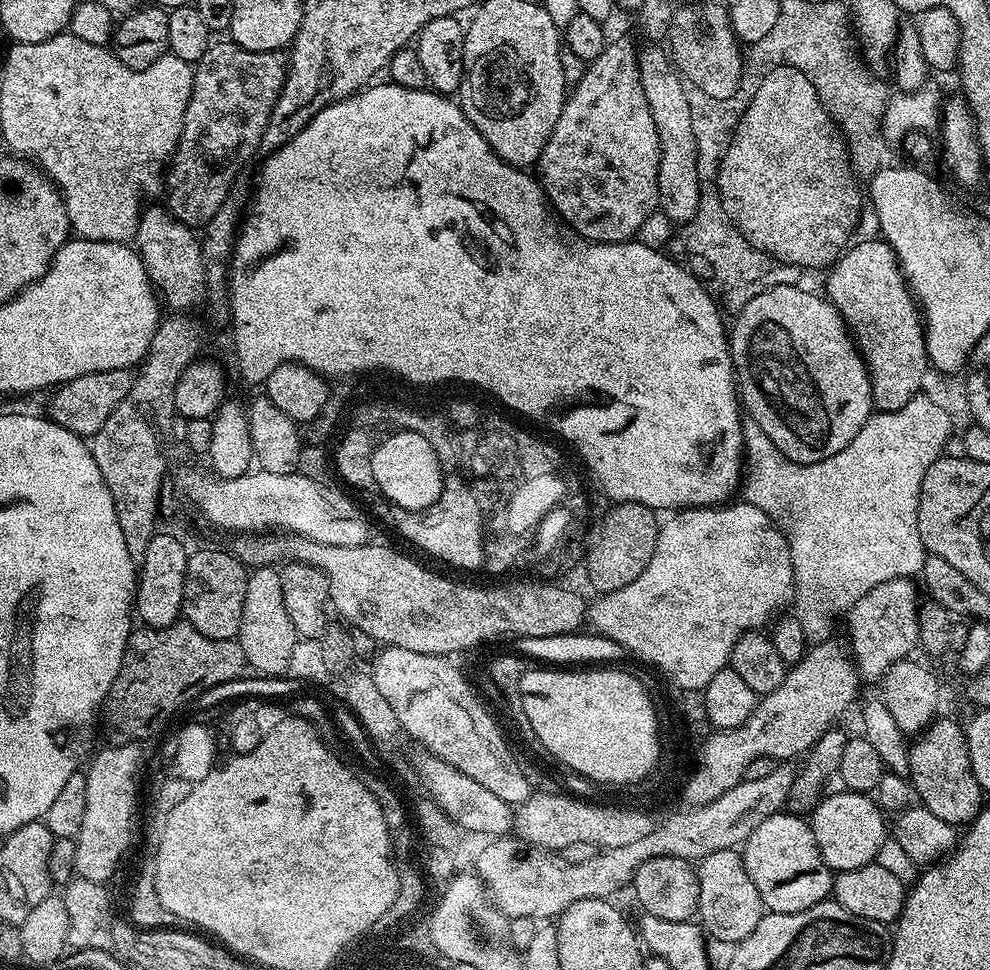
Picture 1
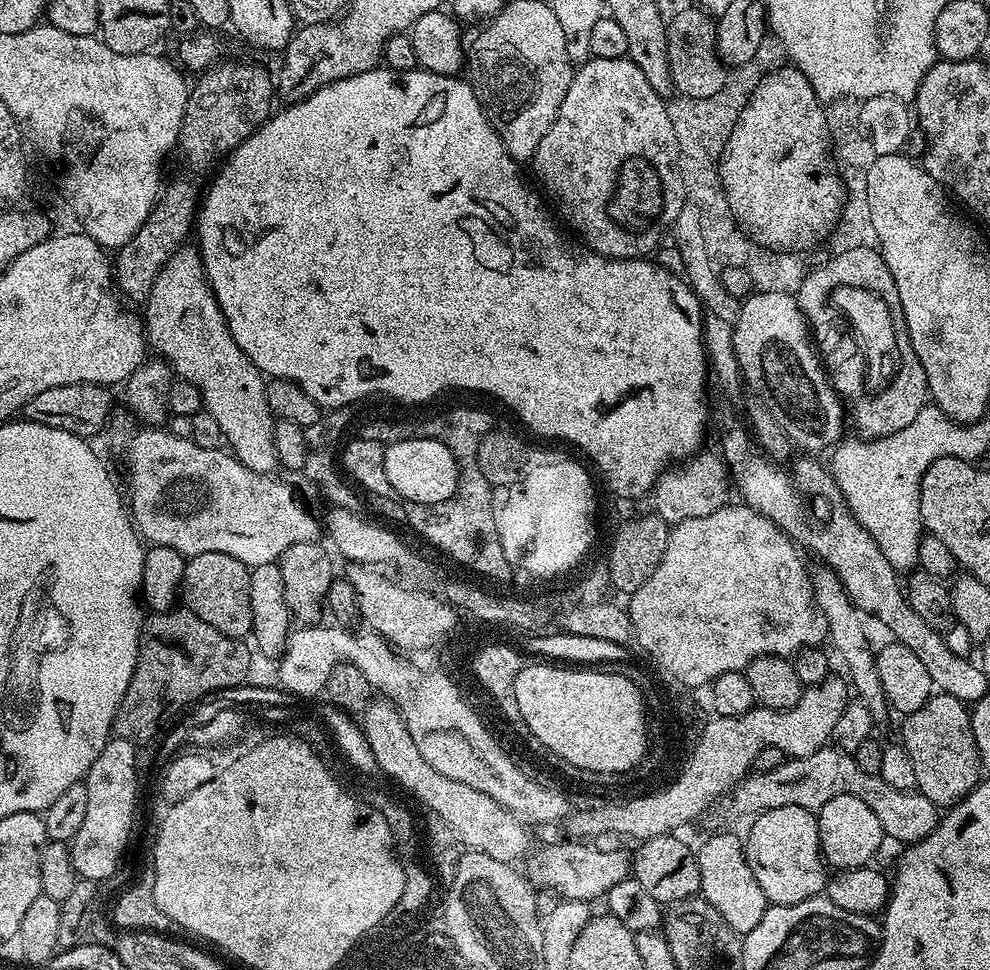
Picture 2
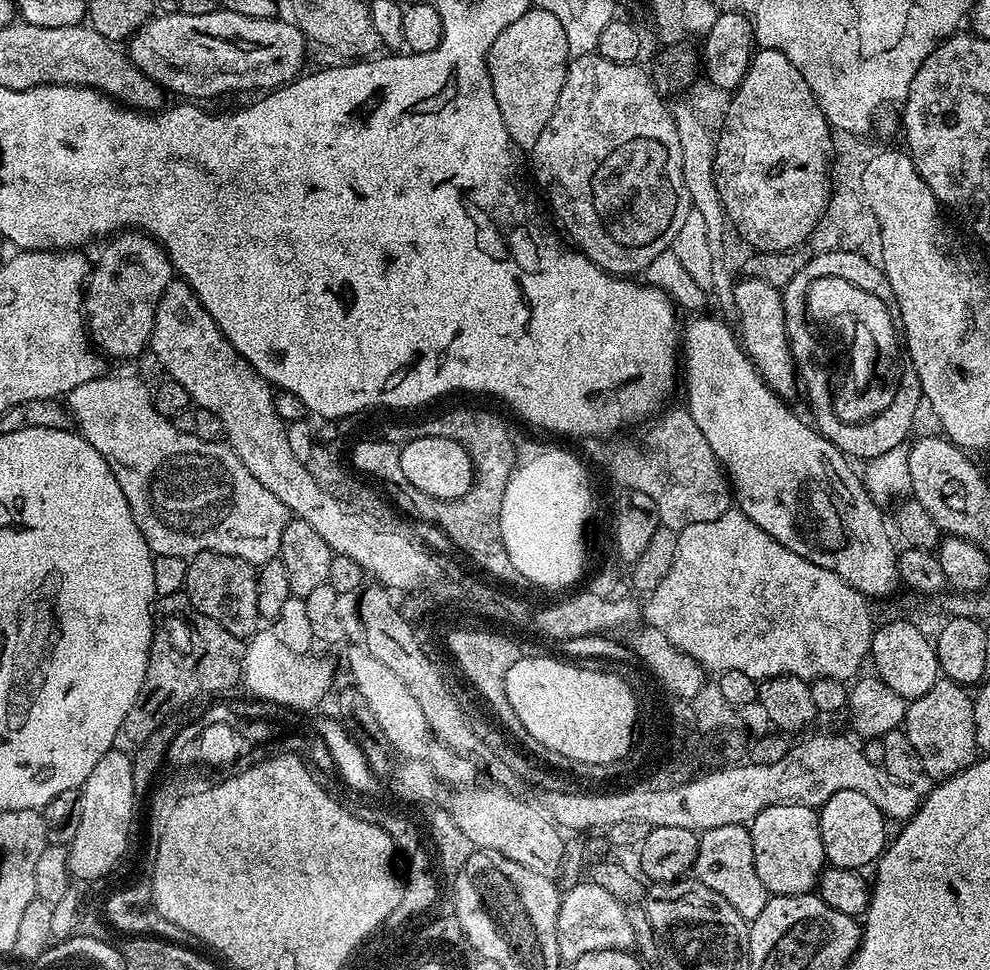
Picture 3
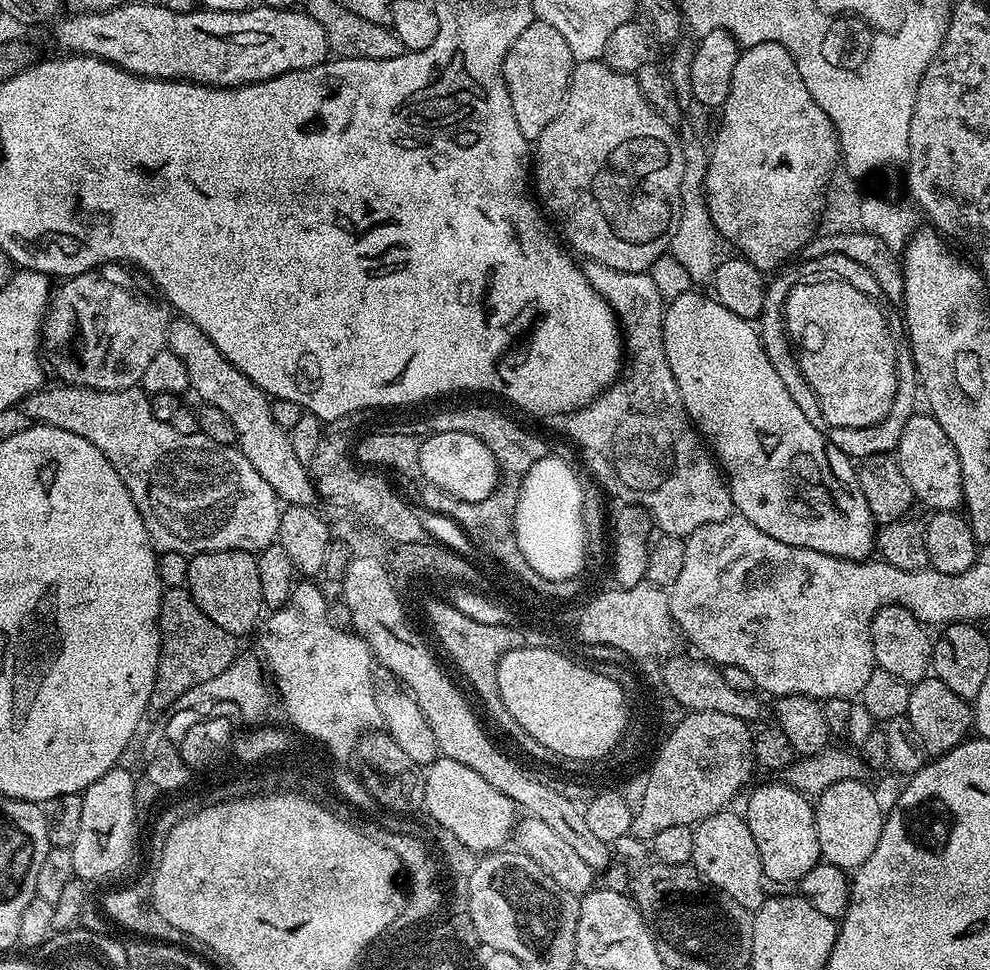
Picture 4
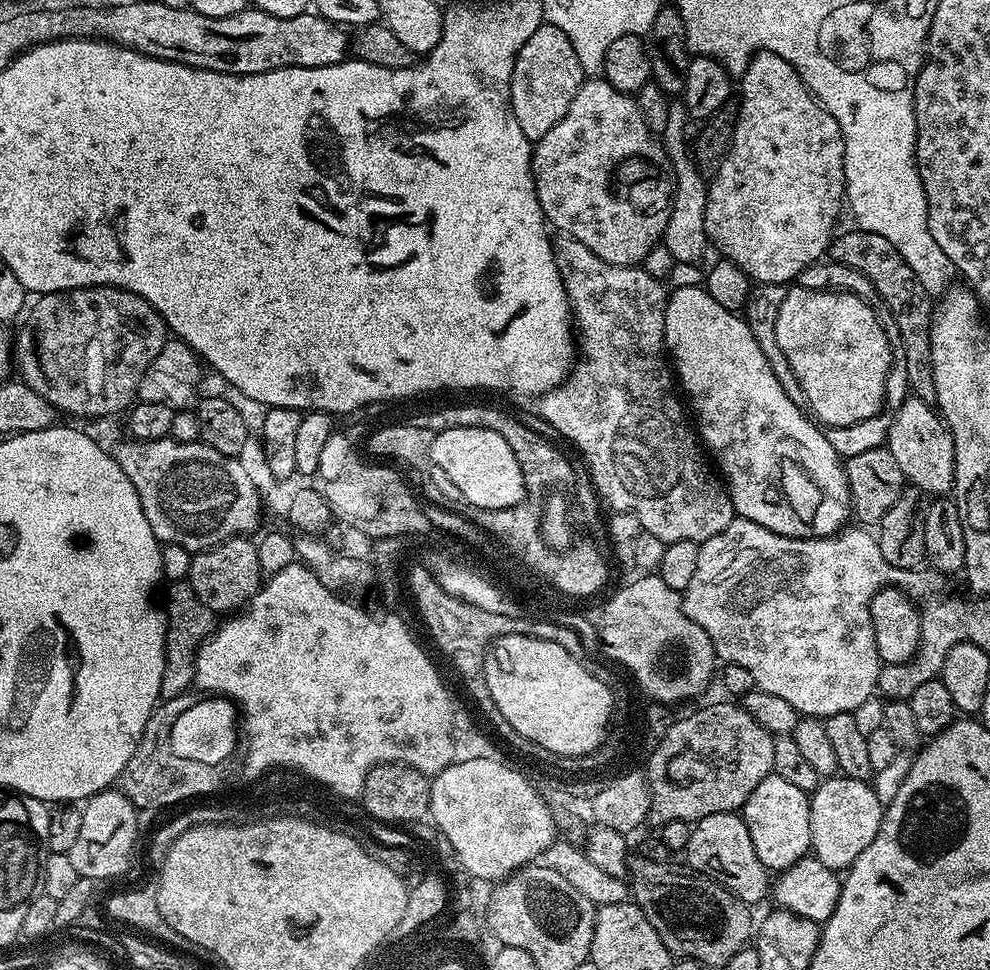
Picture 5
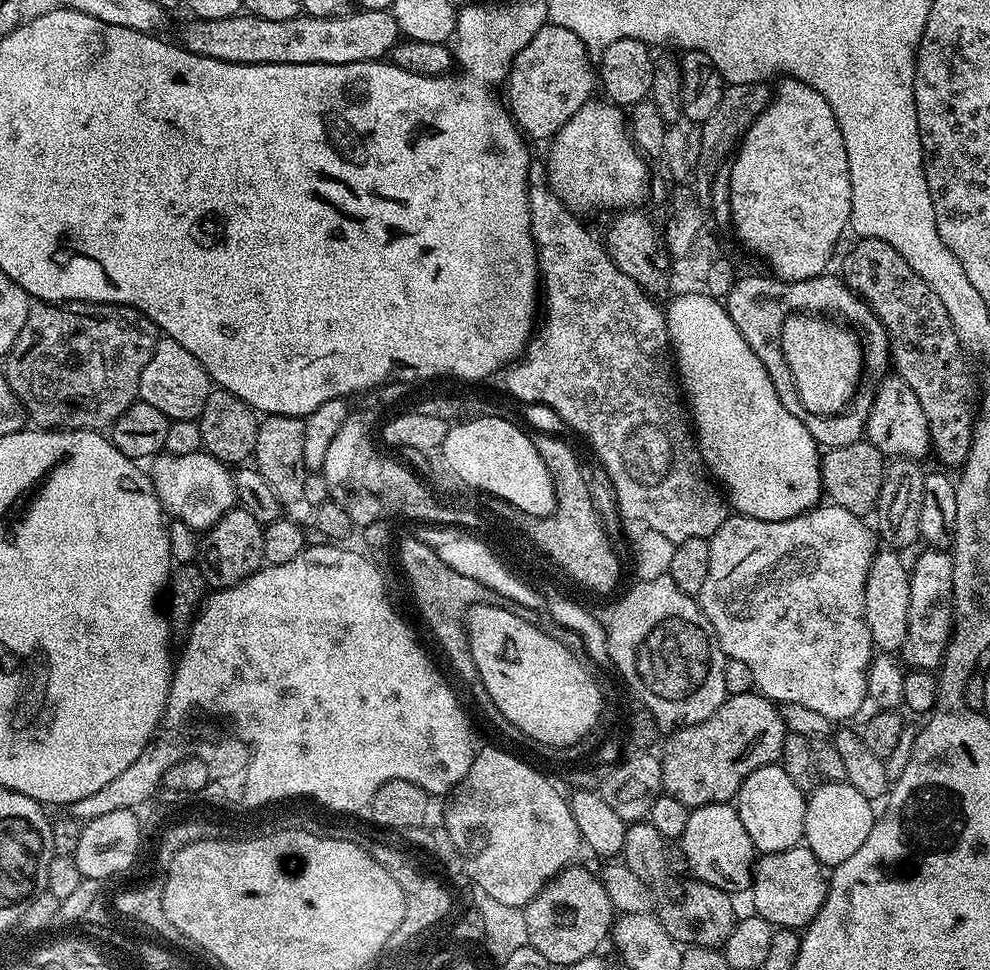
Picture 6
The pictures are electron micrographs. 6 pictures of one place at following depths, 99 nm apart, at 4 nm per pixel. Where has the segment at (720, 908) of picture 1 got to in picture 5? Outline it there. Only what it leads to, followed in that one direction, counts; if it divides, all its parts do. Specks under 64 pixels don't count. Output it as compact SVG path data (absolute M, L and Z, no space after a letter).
M723 812L695 821L690 842L684 847L682 856L688 859L687 867L691 871L721 884L743 904L756 906L759 900L769 899L770 870L760 861L758 854L754 854L754 842L750 842L750 830L746 830L743 815Z

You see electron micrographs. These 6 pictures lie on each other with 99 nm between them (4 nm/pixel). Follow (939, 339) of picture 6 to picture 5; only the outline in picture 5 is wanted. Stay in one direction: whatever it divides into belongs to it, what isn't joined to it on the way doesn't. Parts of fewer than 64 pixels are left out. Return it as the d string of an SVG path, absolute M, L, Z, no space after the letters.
M859 230L841 231L828 245L827 255L837 264L845 264L858 274L866 274L878 290L878 294L886 302L890 314L894 314L894 322L898 322L898 330L902 334L902 348L906 354L906 374L908 387L921 400L935 401L934 378L932 377L932 359L930 358L930 334L934 315L934 300L927 290L918 282L914 270L906 266L906 258L882 238L882 234L870 234Z

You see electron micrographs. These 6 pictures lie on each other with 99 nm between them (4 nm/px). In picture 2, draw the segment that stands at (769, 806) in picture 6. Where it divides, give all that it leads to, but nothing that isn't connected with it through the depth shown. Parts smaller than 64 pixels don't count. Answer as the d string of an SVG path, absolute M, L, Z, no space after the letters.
M778 806L759 813L751 824L752 829L746 835L748 861L769 905L806 902L825 891L830 876L824 873L826 861L820 851L816 816L809 809Z

